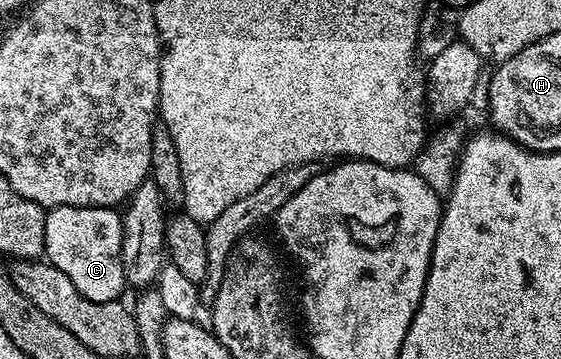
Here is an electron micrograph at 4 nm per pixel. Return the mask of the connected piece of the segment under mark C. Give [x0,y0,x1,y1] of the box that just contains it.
[44,206,128,302]

